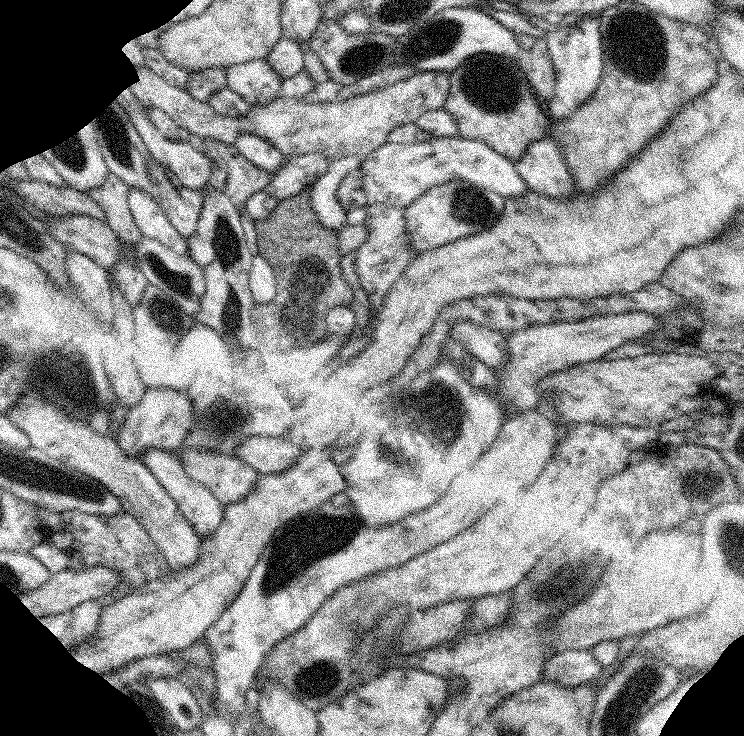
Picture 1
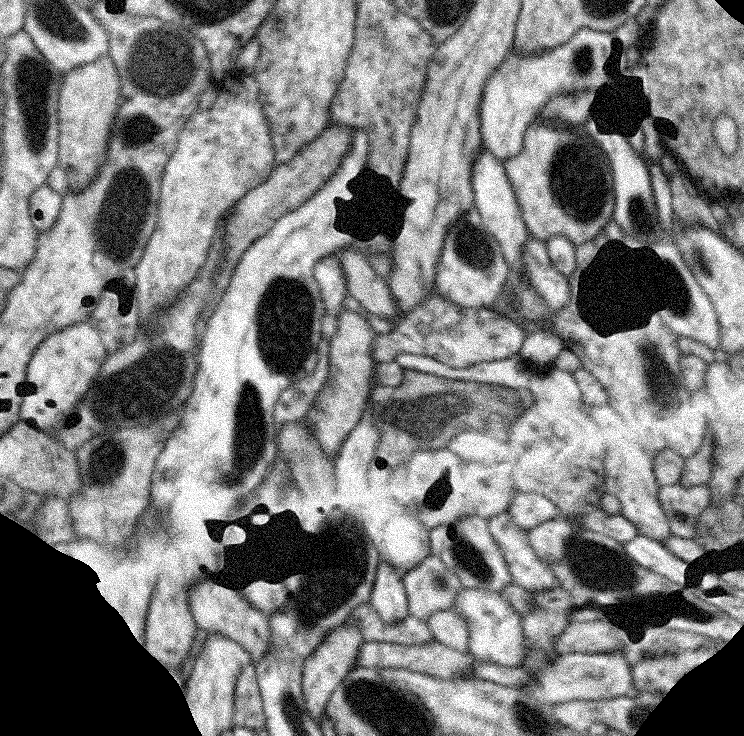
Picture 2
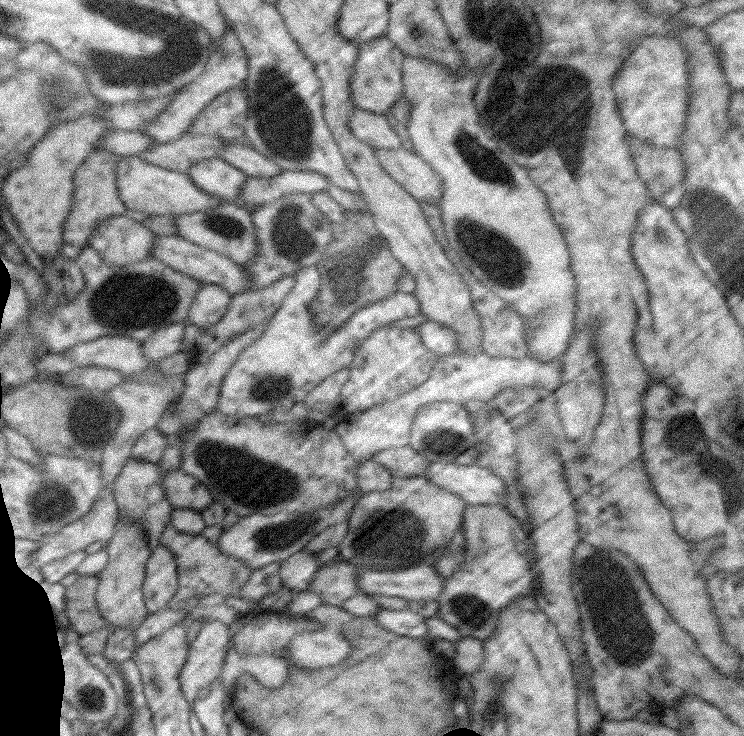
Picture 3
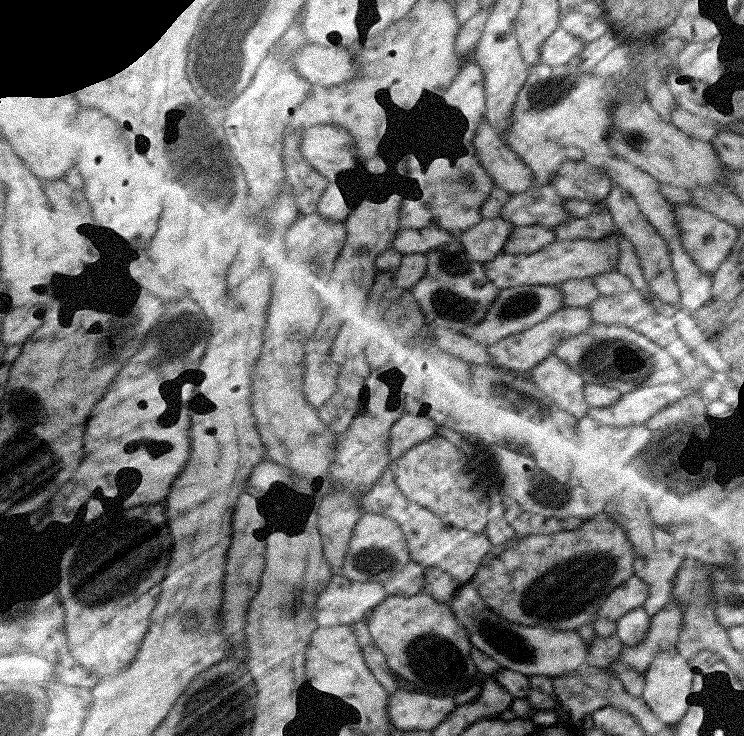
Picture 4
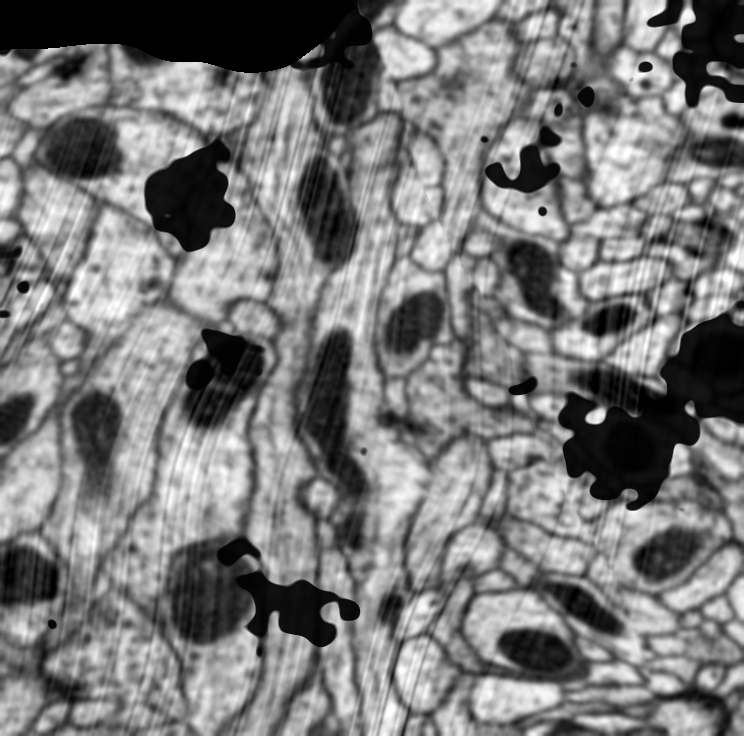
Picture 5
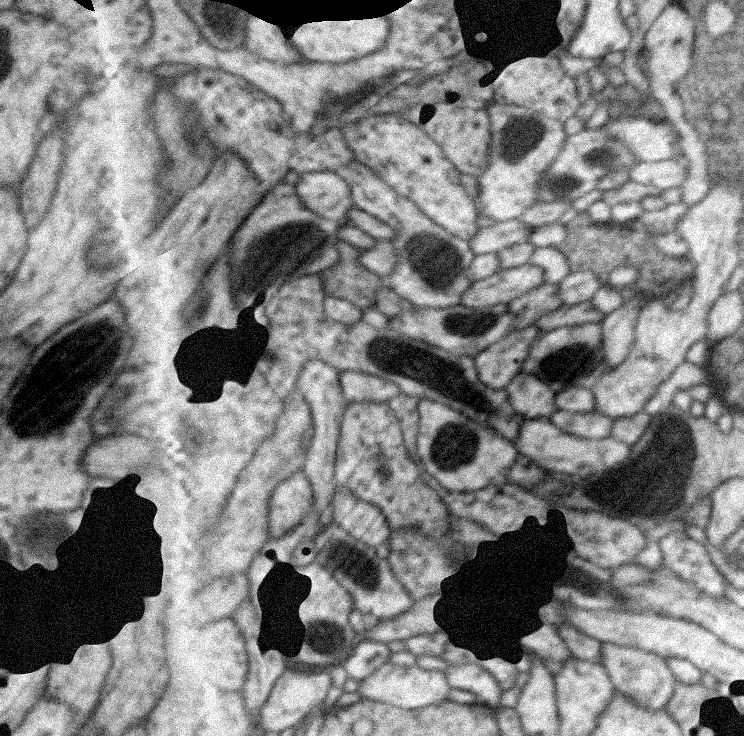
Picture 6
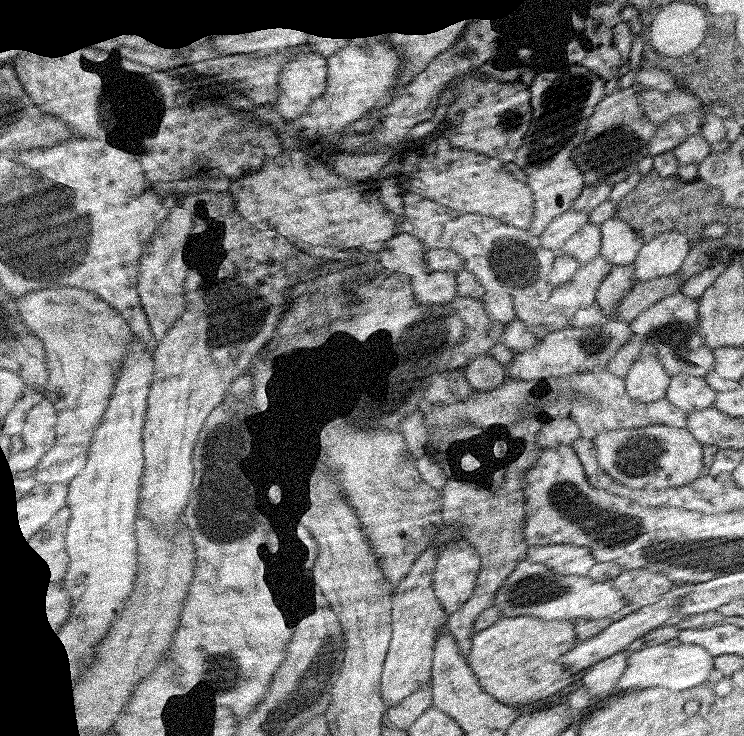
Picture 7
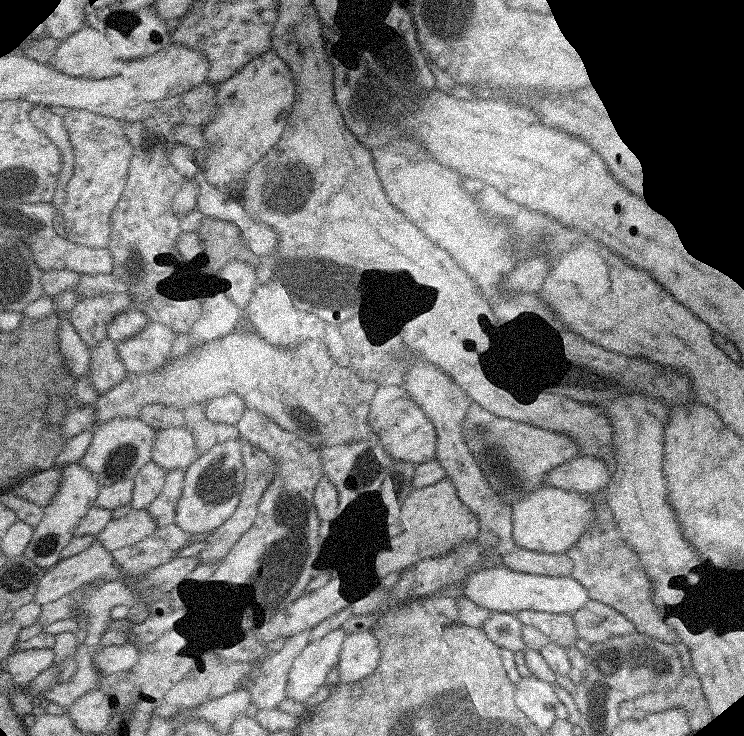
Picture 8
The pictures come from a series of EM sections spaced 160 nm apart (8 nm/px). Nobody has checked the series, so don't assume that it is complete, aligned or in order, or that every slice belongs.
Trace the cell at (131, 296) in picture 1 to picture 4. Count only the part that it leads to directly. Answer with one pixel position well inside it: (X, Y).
(546, 205)

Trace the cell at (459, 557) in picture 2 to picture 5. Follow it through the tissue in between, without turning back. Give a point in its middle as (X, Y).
(592, 339)

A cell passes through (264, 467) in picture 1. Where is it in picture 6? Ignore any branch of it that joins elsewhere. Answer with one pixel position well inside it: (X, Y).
(283, 240)

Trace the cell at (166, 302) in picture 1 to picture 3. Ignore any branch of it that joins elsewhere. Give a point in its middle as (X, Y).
(215, 178)

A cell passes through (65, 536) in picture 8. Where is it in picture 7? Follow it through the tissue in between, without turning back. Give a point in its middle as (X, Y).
(726, 315)

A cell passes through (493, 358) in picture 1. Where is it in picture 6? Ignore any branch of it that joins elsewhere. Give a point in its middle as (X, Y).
(362, 387)

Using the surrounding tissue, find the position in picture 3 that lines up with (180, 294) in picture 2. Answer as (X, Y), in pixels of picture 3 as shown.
(612, 222)

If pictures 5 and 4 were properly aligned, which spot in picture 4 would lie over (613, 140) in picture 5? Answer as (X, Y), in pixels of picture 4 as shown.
(511, 122)

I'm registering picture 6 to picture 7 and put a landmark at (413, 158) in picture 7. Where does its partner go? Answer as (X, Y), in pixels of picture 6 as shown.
(327, 122)

